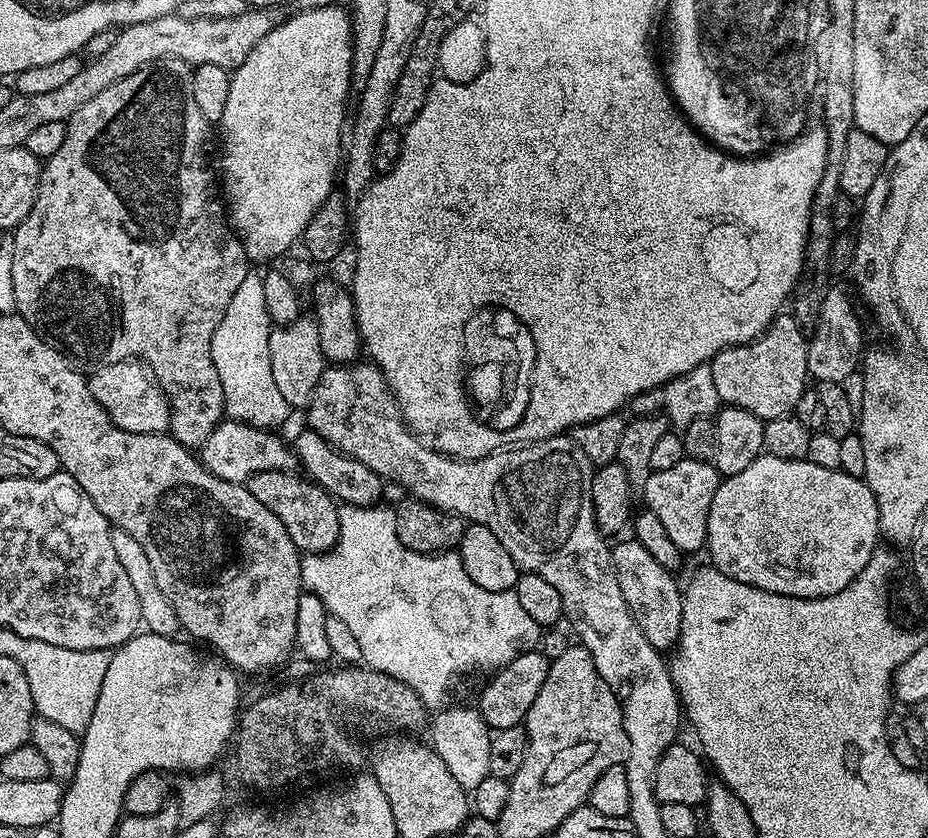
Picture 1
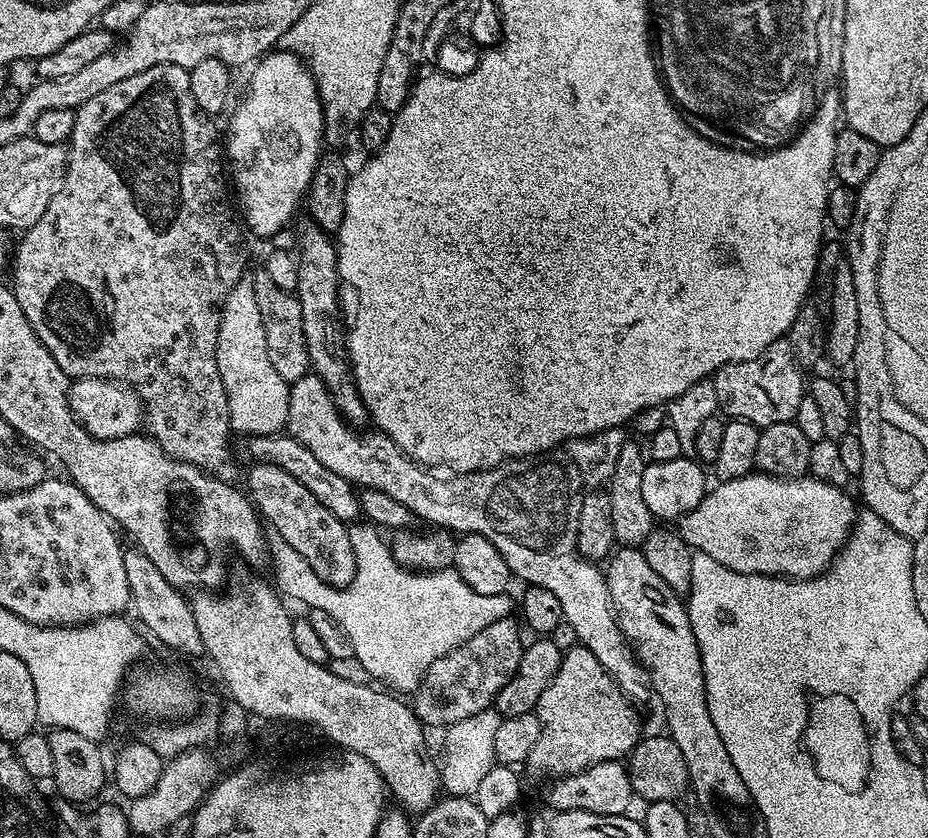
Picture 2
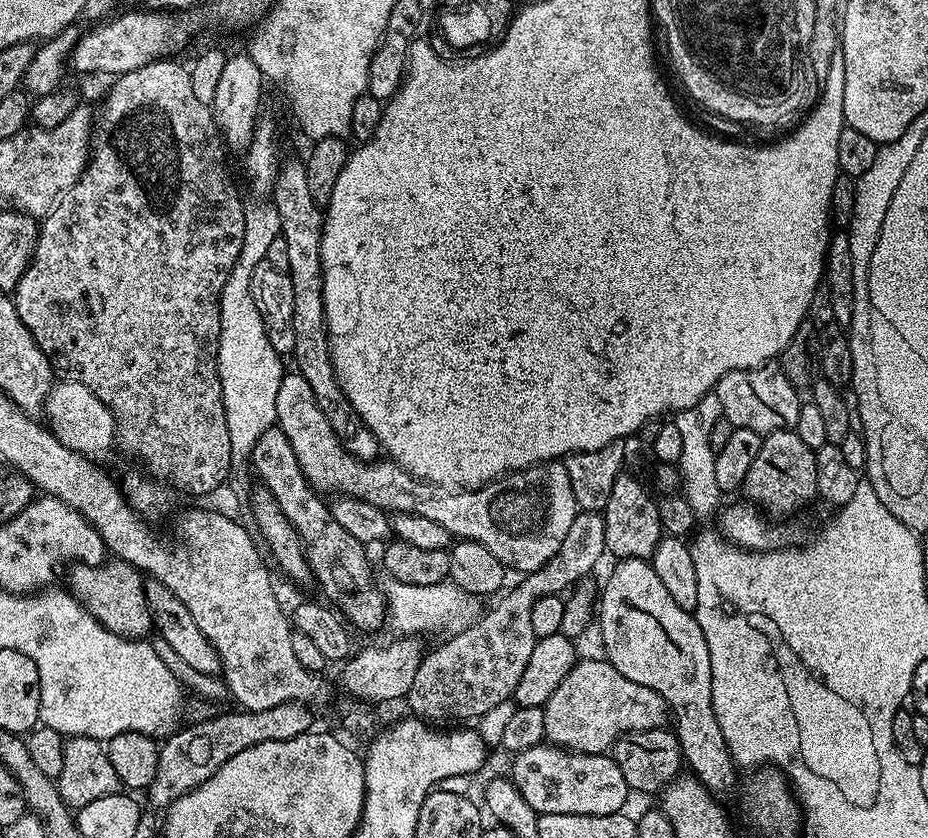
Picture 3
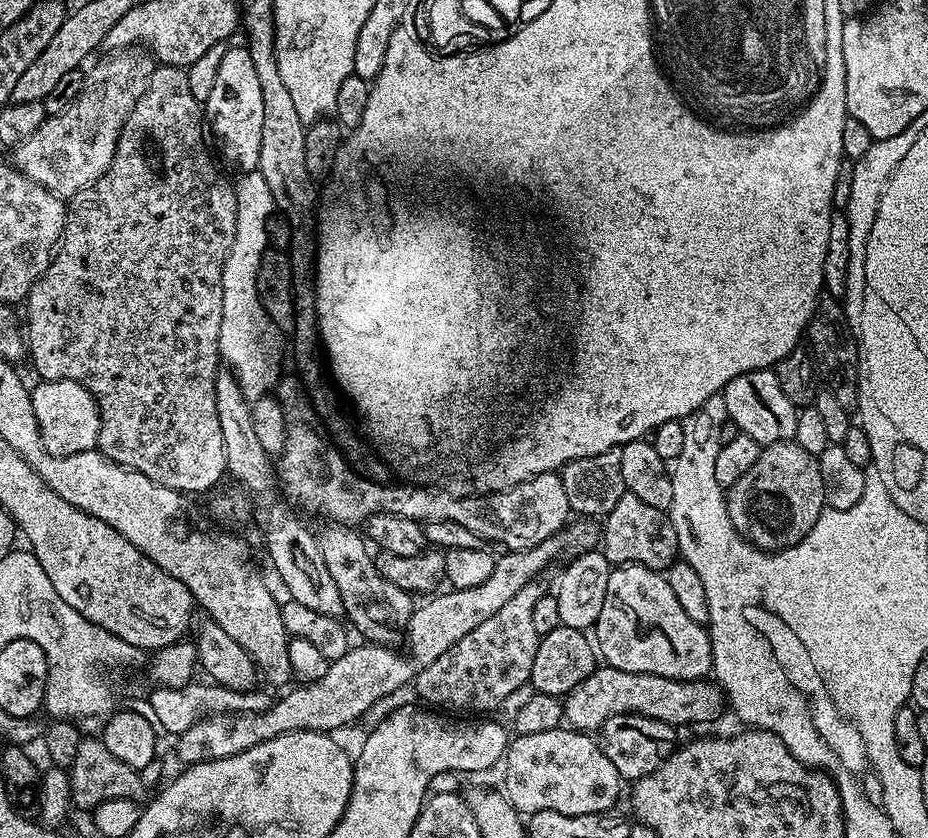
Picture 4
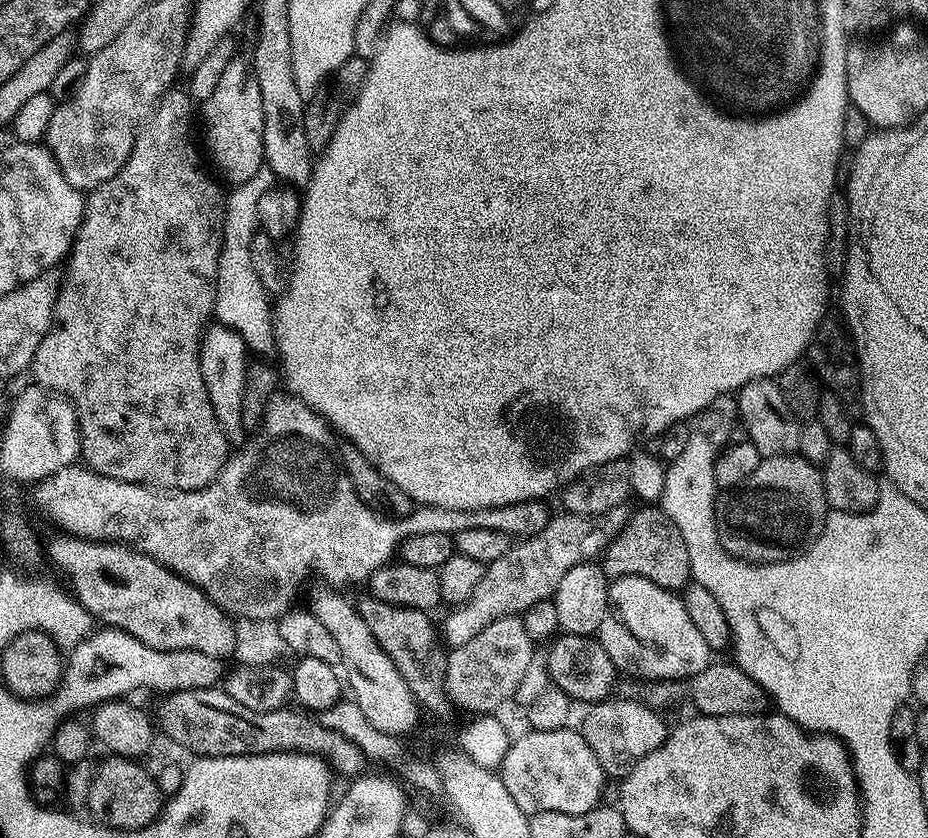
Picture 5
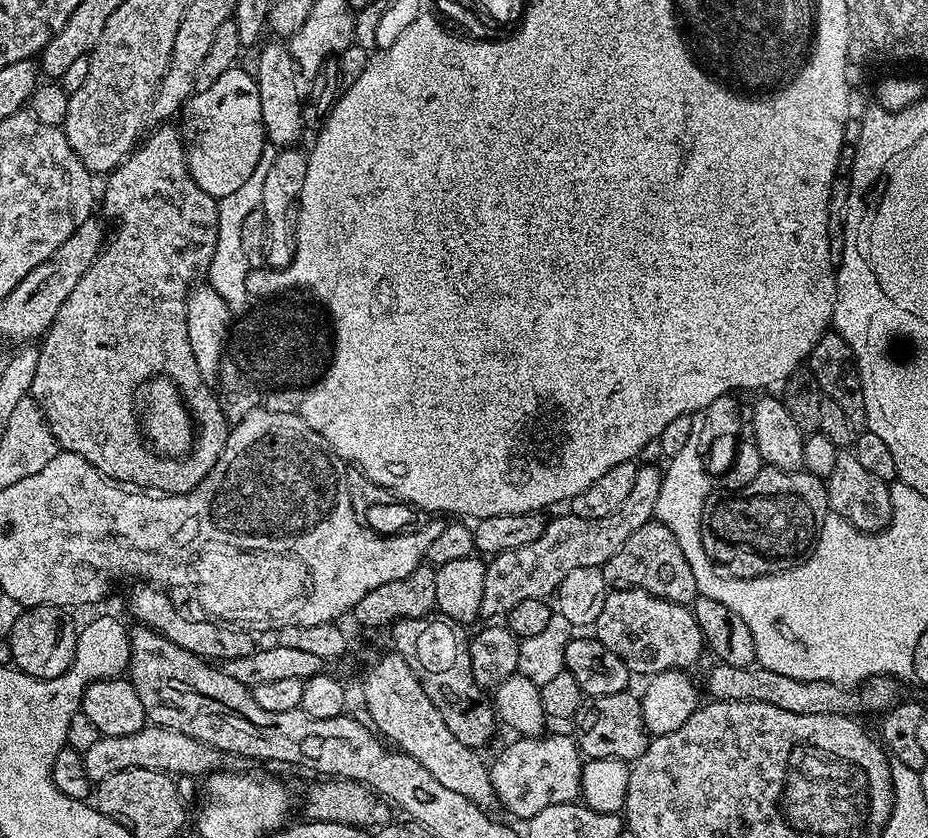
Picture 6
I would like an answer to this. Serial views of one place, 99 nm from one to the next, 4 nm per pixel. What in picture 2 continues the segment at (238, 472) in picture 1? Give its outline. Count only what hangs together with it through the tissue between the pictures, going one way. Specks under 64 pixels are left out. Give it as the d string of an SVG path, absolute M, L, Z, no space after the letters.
M291 434L250 436L247 437L246 444L249 461L282 466L288 474L294 474L294 478L298 478L298 482L302 482L302 486L306 486L306 490L310 490L310 494L314 494L314 498L318 498L318 502L322 502L322 506L326 506L326 510L330 510L330 514L334 514L334 518L338 518L343 524L351 526L361 519L360 492L350 486L346 478L334 474L334 470L326 470L326 466L322 466L322 462L318 462L318 458L314 458L314 454L306 450L303 439Z

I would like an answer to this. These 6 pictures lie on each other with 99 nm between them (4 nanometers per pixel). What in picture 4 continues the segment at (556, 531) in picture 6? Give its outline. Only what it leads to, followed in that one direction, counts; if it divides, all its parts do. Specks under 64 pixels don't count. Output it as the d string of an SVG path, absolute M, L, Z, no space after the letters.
M576 518L565 524L563 528L559 528L553 536L546 538L546 542L542 542L536 548L528 548L525 552L505 551L504 557L501 555L497 559L490 578L486 578L482 586L470 586L470 590L452 588L445 596L436 594L425 599L428 601L421 608L419 605L413 611L406 629L408 650L416 667L423 668L430 665L436 658L446 654L452 646L465 638L466 634L470 634L472 630L482 625L482 622L489 621L518 590L522 590L528 583L535 581L540 576L539 572L547 564L552 564L555 560L569 562L576 556L597 551L601 544L601 525L592 518Z

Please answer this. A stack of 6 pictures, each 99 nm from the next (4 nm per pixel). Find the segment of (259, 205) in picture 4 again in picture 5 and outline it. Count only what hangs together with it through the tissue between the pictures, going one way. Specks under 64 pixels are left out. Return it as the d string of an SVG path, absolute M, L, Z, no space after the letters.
M261 170L246 183L235 185L231 189L233 192L227 193L224 237L218 258L215 319L238 333L253 353L273 351L274 348L272 334L274 308L270 303L269 293L264 291L258 278L258 270L254 270L254 262L250 259L250 242L254 242L254 234L258 231L256 203L261 194L267 192L273 184L273 177L267 171Z

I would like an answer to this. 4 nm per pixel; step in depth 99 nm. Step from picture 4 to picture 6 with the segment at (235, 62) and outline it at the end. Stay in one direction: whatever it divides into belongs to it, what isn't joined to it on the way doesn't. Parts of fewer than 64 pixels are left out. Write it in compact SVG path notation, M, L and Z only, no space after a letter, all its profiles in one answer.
M240 66L231 68L222 74L209 90L193 93L180 111L178 130L184 141L188 172L206 194L217 200L234 194L235 190L250 178L266 146L261 122L261 96L258 94L256 79L242 68Z

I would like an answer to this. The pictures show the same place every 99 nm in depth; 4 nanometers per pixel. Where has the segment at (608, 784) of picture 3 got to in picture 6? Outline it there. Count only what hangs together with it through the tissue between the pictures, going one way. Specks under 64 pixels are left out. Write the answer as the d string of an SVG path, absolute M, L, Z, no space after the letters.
M525 736L516 738L513 744L508 744L496 756L496 761L491 761L492 785L496 791L499 807L504 807L512 816L517 816L521 822L534 818L546 806L555 804L570 804L580 796L580 769L582 767L582 753L576 746L575 739L568 736Z

